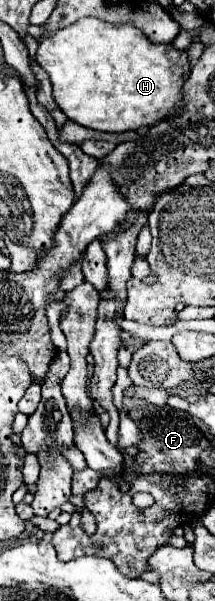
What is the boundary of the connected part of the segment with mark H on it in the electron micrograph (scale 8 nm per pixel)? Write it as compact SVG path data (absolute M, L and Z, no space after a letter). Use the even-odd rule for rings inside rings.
M79 18L67 28L49 34L39 42L35 60L47 72L53 84L53 98L67 118L101 132L137 130L171 116L181 96L185 82L183 76L189 74L189 60L185 52L175 50L171 44L151 44L147 36L131 24L109 24L99 18Z

